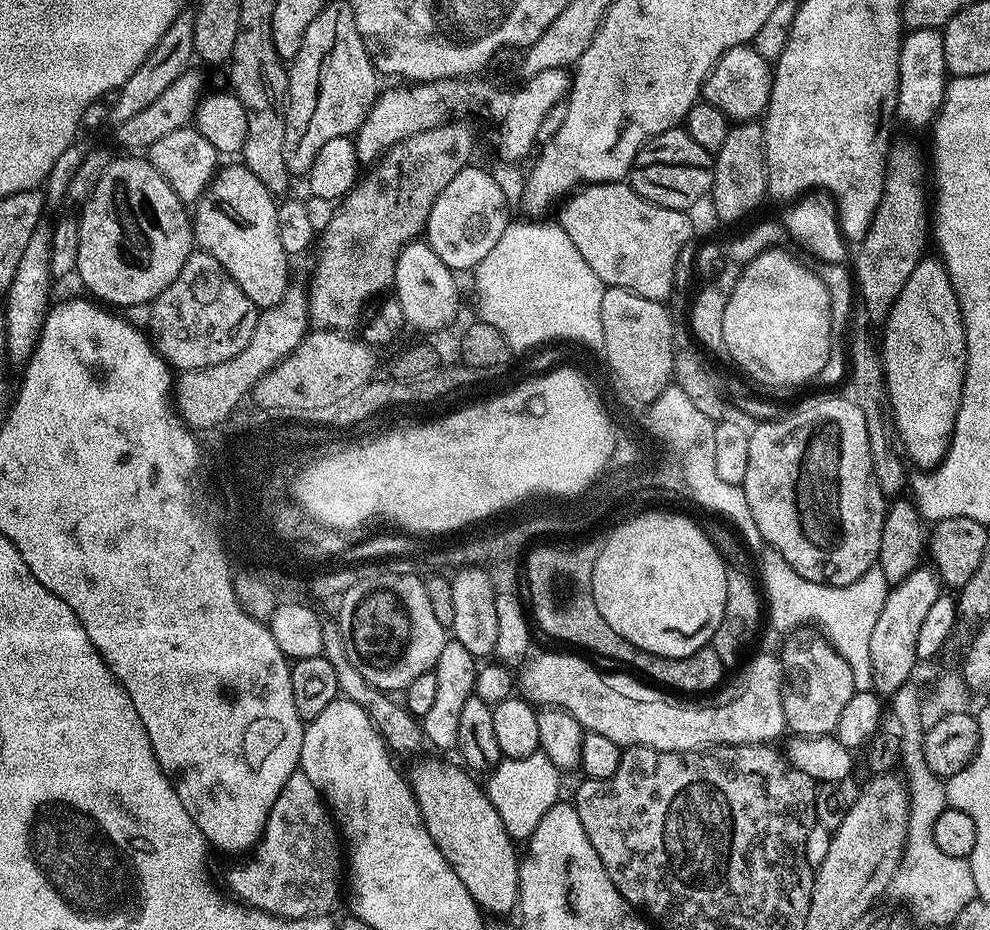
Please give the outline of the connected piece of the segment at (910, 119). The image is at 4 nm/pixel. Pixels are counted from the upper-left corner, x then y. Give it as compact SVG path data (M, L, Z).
M941 29L911 30L901 39L898 82L900 93L896 95L896 116L910 124L931 125L944 101L946 87L944 33Z

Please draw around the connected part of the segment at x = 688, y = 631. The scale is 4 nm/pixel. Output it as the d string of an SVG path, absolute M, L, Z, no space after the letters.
M676 512L632 516L609 534L601 552L596 600L603 617L626 642L666 658L686 658L711 645L726 610L729 565L690 517Z

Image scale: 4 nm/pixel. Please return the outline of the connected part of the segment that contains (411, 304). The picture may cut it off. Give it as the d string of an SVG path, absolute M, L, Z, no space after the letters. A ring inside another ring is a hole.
M413 242L401 250L396 263L394 298L402 306L404 319L411 327L413 324L424 332L436 332L455 318L460 308L460 292L452 276L455 276L453 269L448 268L427 243Z

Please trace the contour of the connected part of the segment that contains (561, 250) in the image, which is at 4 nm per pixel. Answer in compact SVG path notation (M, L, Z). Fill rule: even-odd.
M528 222L532 224L516 224L509 223L508 228L502 234L502 238L498 238L498 243L494 245L494 250L490 250L490 254L486 254L486 258L482 258L482 262L475 268L474 276L476 276L476 312L479 323L494 326L494 330L498 330L498 334L502 334L502 338L506 338L509 349L524 352L527 348L535 349L537 346L547 345L547 340L577 340L580 344L585 344L588 348L603 349L604 339L602 338L602 294L604 293L605 284L598 278L598 274L594 274L594 270L590 270L590 266L586 266L586 258L582 258L582 254L578 254L578 246L574 246L574 242L570 242L570 234L566 234L566 230L560 227L559 223L540 224L544 222Z

